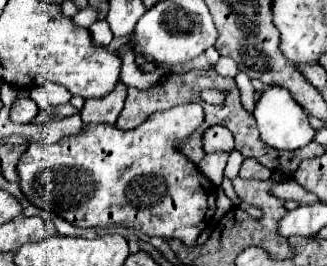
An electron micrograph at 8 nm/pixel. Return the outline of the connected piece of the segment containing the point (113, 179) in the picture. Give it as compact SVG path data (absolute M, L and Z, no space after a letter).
M183 104L157 112L137 130L119 130L117 126L89 124L79 136L69 136L57 144L33 142L19 158L19 186L25 198L49 214L71 222L77 228L95 228L107 224L123 224L141 230L147 236L177 238L185 246L195 246L199 234L215 214L215 184L209 182L177 148L175 142L185 140L203 120L201 104Z

